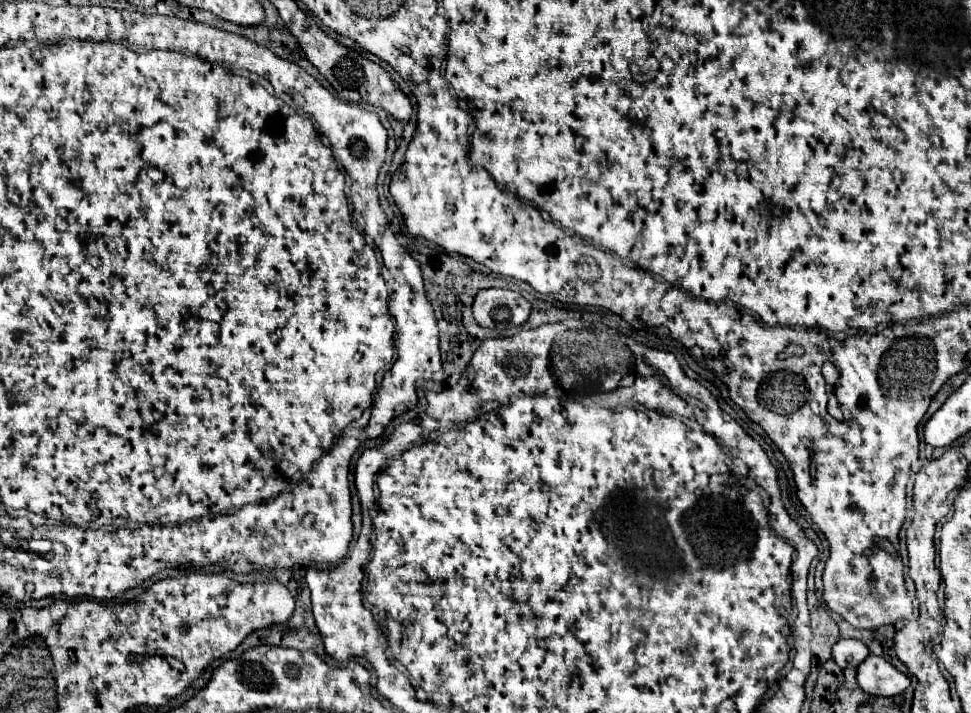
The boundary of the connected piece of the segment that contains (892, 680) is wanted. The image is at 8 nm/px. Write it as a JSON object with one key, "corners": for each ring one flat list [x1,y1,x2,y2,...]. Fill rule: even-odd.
{"corners":[[869,654,857,668,857,684,871,696,897,696,911,684,911,680,885,658]]}

